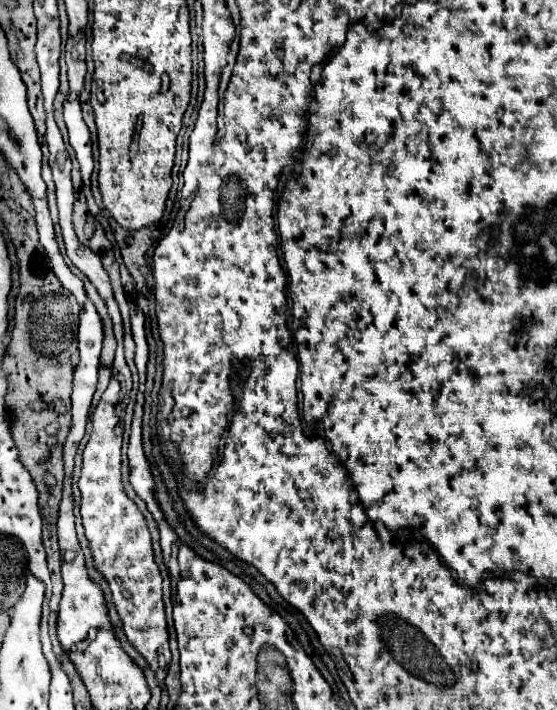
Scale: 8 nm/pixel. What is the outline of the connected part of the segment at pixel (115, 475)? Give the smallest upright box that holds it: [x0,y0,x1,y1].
[78,387,170,677]

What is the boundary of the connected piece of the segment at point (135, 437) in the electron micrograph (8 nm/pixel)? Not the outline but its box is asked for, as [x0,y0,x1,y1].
[128,415,154,491]

